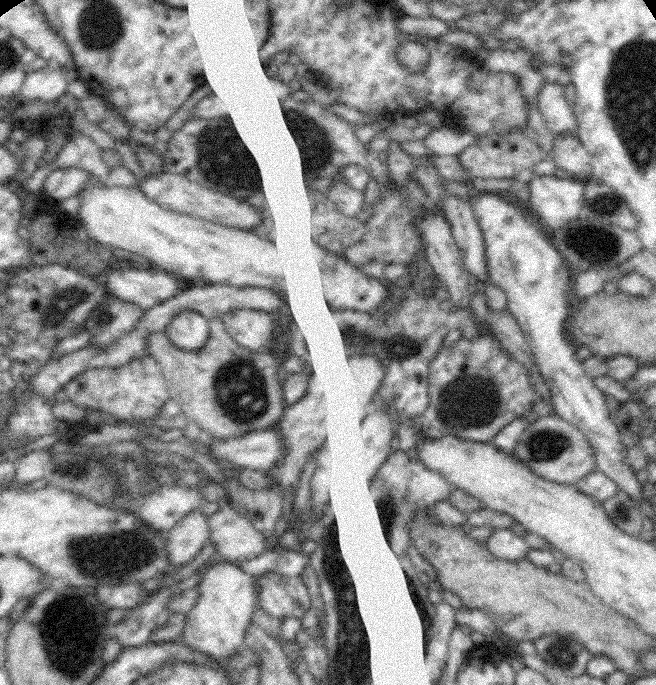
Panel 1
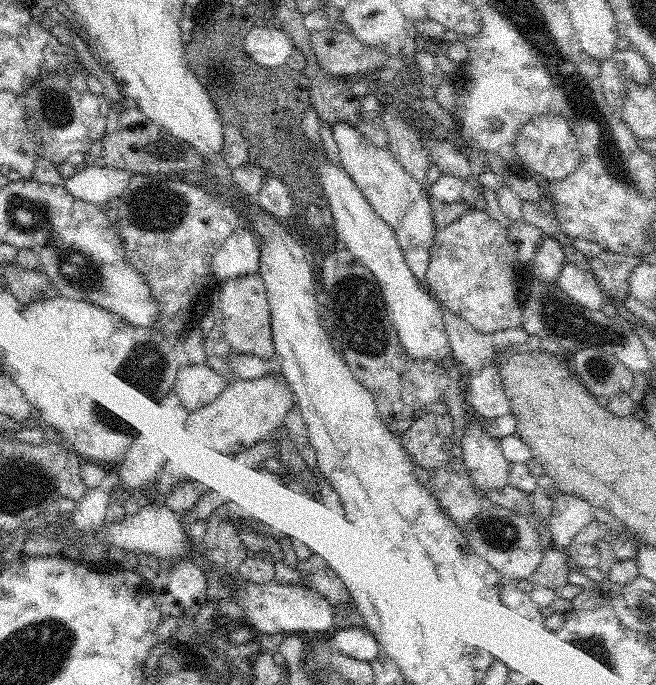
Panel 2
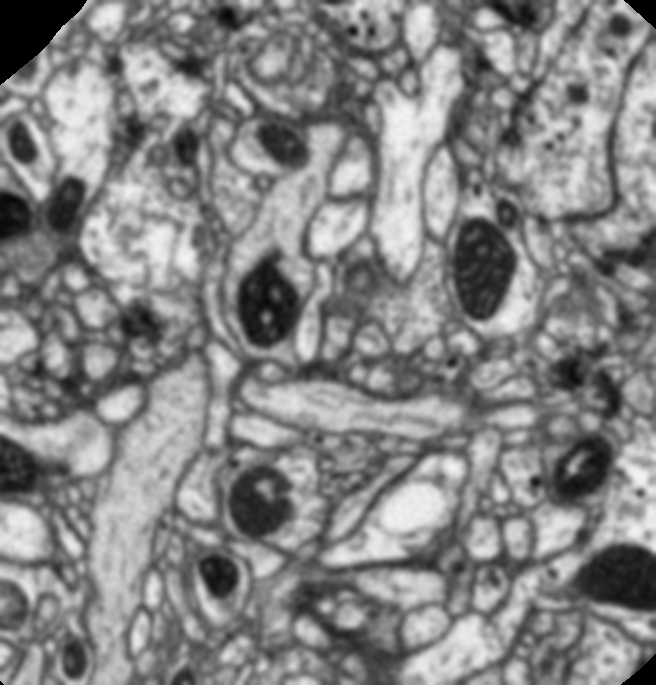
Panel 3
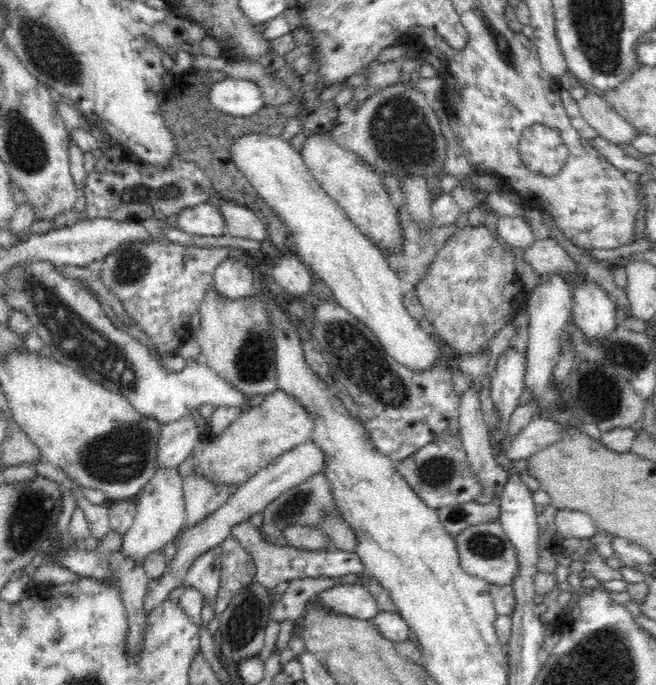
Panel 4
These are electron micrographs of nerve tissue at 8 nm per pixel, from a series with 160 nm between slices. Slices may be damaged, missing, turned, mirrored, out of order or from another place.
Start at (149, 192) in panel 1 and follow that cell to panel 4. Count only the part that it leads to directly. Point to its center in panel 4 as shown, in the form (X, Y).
(349, 181)

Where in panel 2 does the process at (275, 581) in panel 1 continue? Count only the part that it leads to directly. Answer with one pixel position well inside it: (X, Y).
(180, 588)

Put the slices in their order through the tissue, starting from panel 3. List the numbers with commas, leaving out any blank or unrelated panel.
3, 1, 4, 2

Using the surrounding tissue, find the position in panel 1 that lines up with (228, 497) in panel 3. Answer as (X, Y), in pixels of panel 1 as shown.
(449, 440)

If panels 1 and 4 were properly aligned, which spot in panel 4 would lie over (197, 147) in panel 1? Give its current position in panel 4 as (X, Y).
(366, 107)

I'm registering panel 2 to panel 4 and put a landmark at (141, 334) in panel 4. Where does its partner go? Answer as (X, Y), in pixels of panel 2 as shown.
(152, 277)

